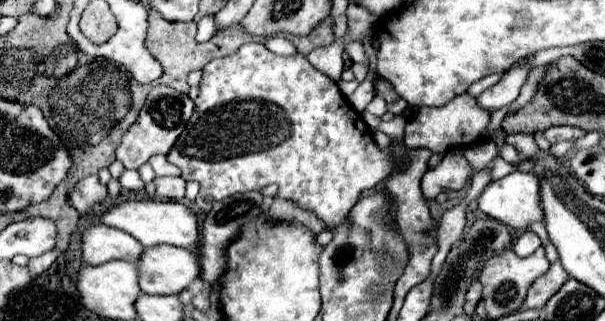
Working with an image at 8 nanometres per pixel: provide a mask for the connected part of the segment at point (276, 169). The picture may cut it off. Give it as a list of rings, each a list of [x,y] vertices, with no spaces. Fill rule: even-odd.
[[[246,43],[242,45],[234,55],[230,57],[220,57],[220,59],[214,59],[210,61],[206,67],[204,67],[204,77],[202,77],[202,83],[200,83],[200,95],[196,97],[196,111],[194,115],[190,117],[186,129],[182,131],[180,139],[174,143],[172,151],[168,153],[168,161],[178,165],[182,169],[182,177],[186,181],[198,181],[200,183],[200,193],[196,197],[196,205],[208,213],[212,209],[214,203],[226,199],[226,197],[232,197],[236,193],[248,193],[248,191],[260,191],[264,189],[266,185],[270,183],[276,183],[280,187],[278,191],[278,197],[280,199],[288,199],[292,203],[296,203],[298,207],[306,209],[306,211],[312,211],[326,227],[334,229],[346,215],[348,211],[354,207],[354,203],[360,199],[362,191],[364,189],[372,189],[376,187],[378,183],[386,181],[390,175],[394,175],[398,171],[398,163],[394,159],[392,153],[384,153],[372,139],[372,131],[368,131],[368,125],[364,123],[364,119],[352,111],[352,107],[348,107],[348,101],[342,97],[338,85],[328,77],[324,75],[322,71],[318,71],[316,67],[312,67],[308,63],[308,59],[300,53],[294,53],[290,57],[280,57],[276,53],[270,53],[262,43]]]

